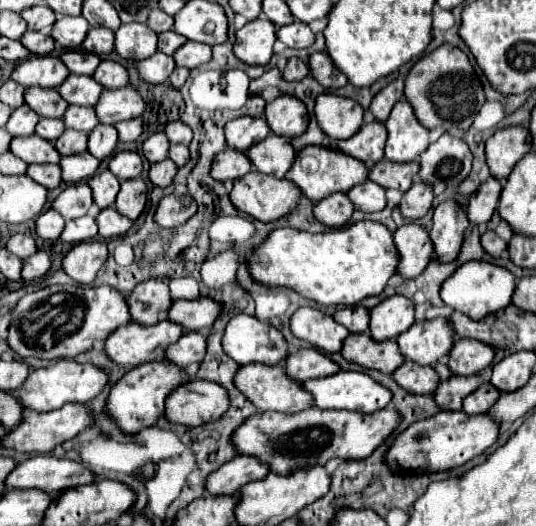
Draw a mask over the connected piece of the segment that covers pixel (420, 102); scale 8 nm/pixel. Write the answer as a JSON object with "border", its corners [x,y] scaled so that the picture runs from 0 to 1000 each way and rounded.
{"border":[[[825,84],[810,99],[787,106],[765,133],[754,167],[757,190],[769,198],[776,224],[799,243],[825,243],[828,251],[869,251],[899,198],[907,194],[903,163],[884,137],[873,106],[843,87]]]}

